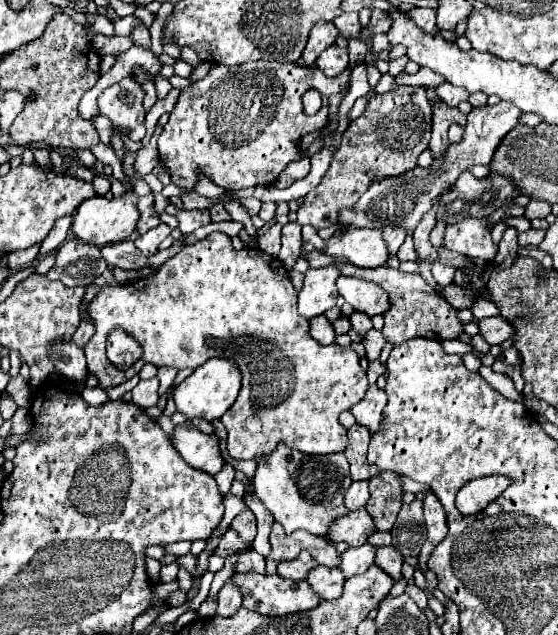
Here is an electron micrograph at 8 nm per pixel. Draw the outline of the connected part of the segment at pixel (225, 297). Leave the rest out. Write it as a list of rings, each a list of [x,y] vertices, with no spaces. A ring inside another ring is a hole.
[[[211,232],[207,238],[185,246],[153,276],[123,286],[103,286],[99,296],[91,300],[89,314],[93,316],[97,330],[83,350],[87,368],[99,380],[101,388],[123,384],[145,364],[193,370],[213,356],[235,360],[243,372],[243,386],[235,400],[235,410],[227,410],[221,416],[221,422],[229,432],[227,450],[235,460],[265,456],[267,452],[273,452],[279,442],[305,454],[331,454],[345,450],[347,432],[337,416],[365,396],[369,386],[367,372],[359,366],[359,358],[351,346],[343,348],[335,342],[323,346],[311,338],[309,320],[297,312],[297,292],[277,258],[257,248],[243,248],[237,252],[227,234]],[[115,326],[131,332],[131,336],[143,346],[143,358],[125,372],[105,358],[105,338]]]

